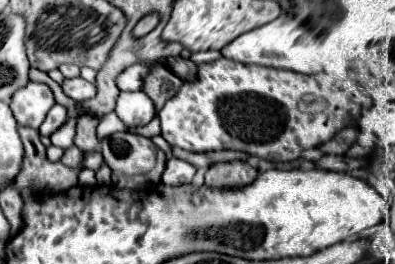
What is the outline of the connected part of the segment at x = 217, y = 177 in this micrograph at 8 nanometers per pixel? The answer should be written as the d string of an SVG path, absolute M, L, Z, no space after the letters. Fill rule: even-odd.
M232 161L232 163L216 163L206 171L206 187L212 189L236 189L250 185L256 179L258 171L250 167L246 161Z

